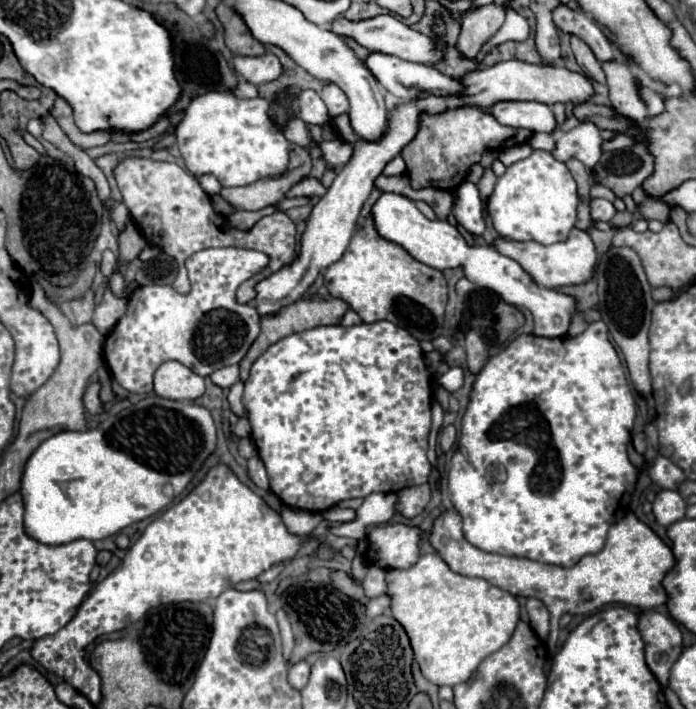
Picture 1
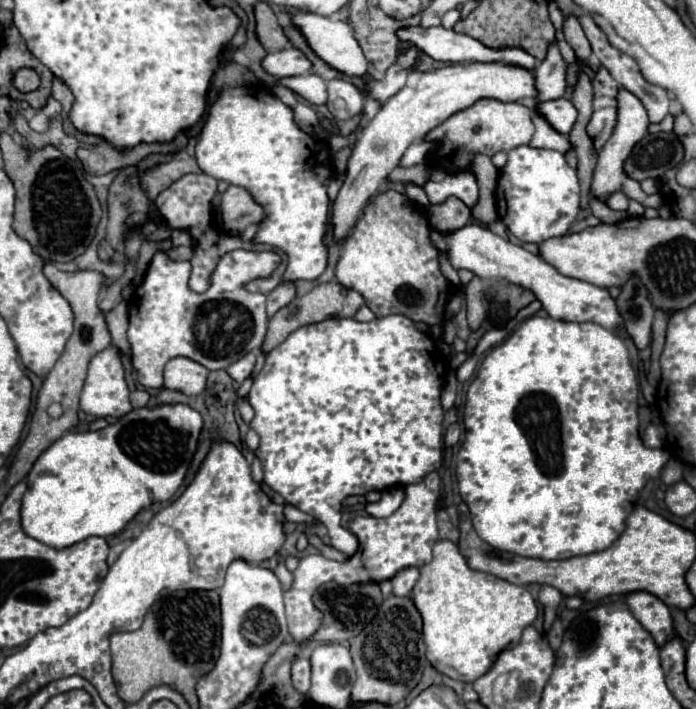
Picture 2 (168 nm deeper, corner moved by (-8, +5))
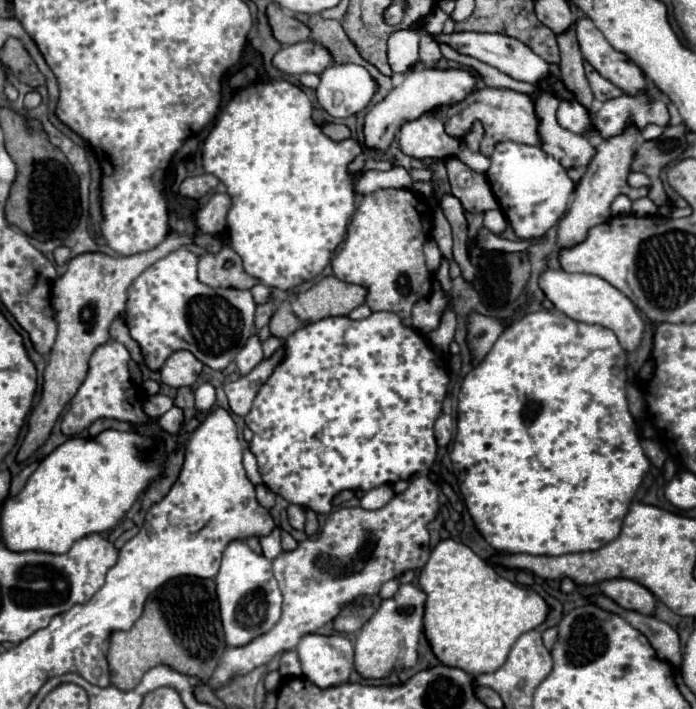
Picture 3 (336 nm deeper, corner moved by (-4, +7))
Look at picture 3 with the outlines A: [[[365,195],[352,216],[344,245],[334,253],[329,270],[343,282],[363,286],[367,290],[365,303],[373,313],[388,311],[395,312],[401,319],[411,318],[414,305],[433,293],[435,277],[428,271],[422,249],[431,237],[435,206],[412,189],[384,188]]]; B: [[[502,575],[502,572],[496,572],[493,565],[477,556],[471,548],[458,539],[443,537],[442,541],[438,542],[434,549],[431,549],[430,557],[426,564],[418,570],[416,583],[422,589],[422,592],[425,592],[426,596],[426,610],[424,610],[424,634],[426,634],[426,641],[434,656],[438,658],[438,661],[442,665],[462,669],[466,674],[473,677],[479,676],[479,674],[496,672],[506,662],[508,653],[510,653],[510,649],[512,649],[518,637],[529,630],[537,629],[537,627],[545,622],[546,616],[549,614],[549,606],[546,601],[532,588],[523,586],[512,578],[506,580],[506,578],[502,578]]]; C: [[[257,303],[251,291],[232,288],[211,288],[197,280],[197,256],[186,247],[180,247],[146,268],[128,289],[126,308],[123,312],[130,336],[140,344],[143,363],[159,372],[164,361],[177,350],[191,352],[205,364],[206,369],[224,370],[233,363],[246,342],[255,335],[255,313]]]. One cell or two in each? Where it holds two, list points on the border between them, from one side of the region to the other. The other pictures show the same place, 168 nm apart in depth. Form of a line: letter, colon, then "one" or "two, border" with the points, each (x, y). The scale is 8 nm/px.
A: one
B: one
C: one

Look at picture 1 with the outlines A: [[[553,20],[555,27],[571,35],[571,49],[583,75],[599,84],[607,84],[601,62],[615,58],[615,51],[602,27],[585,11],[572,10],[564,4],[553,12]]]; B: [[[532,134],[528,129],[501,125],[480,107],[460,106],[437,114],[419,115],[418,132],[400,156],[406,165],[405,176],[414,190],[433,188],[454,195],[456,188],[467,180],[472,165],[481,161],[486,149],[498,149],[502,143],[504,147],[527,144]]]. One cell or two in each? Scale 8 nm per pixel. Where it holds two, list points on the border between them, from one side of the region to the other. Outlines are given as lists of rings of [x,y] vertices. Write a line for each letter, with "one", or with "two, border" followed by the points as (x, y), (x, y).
A: two, border (571, 36), (577, 36), (601, 61)
B: one

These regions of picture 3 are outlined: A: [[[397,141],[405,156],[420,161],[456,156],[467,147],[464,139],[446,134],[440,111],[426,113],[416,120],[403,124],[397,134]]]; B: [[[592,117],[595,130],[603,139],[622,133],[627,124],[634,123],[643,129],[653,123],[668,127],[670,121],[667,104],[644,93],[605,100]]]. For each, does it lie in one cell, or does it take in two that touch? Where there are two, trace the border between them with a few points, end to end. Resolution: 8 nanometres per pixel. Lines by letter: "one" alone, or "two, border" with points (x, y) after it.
A: one
B: one

